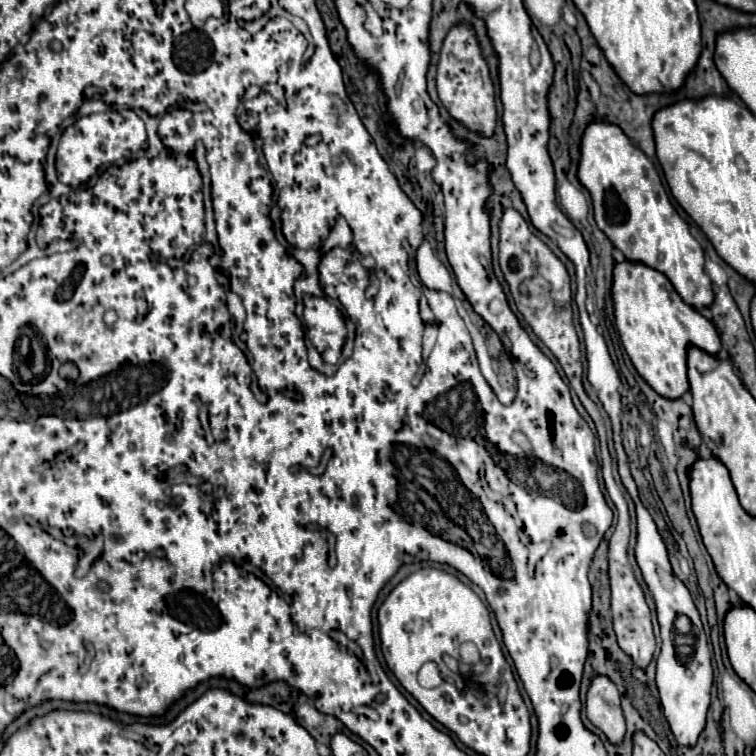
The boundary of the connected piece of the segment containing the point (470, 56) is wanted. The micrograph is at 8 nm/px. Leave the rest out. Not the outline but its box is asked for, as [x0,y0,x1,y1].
[437,24,497,136]

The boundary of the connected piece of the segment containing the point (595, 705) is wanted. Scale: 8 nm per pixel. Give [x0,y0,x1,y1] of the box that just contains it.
[587,676,625,744]

